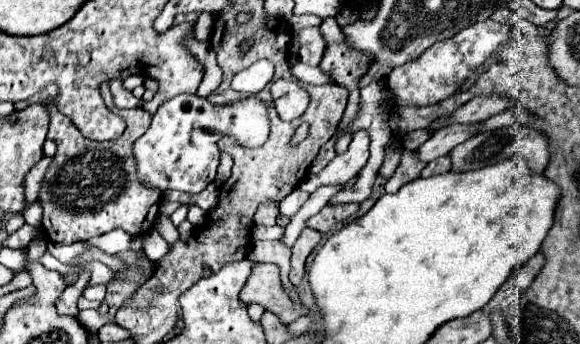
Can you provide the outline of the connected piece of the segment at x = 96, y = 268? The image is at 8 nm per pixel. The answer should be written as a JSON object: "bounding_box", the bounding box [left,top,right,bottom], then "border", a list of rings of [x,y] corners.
{"bounding_box":[85,263,115,285],"border":[[[89,263],[89,267],[85,267],[91,271],[91,285],[97,285],[97,283],[111,283],[115,279],[115,273],[105,267],[103,263]]]}

